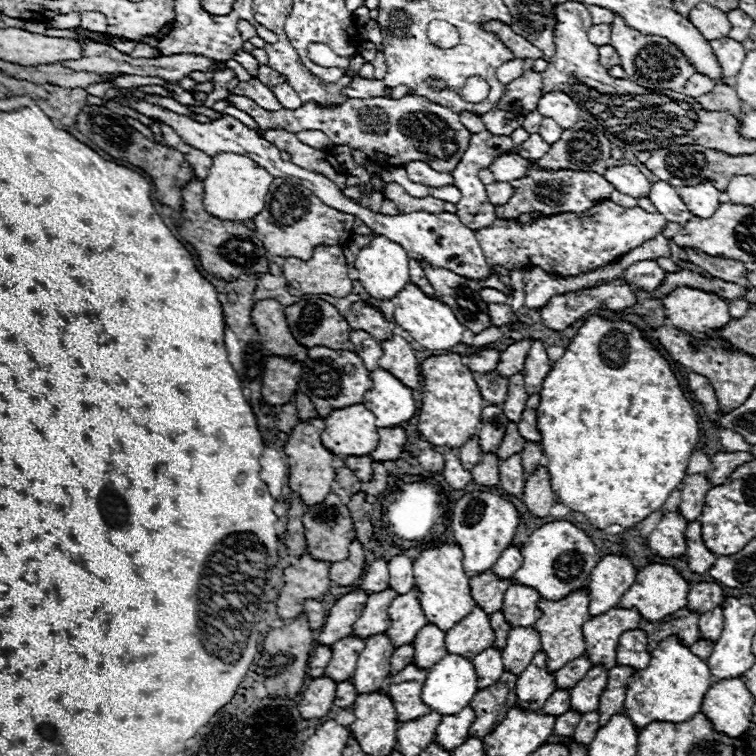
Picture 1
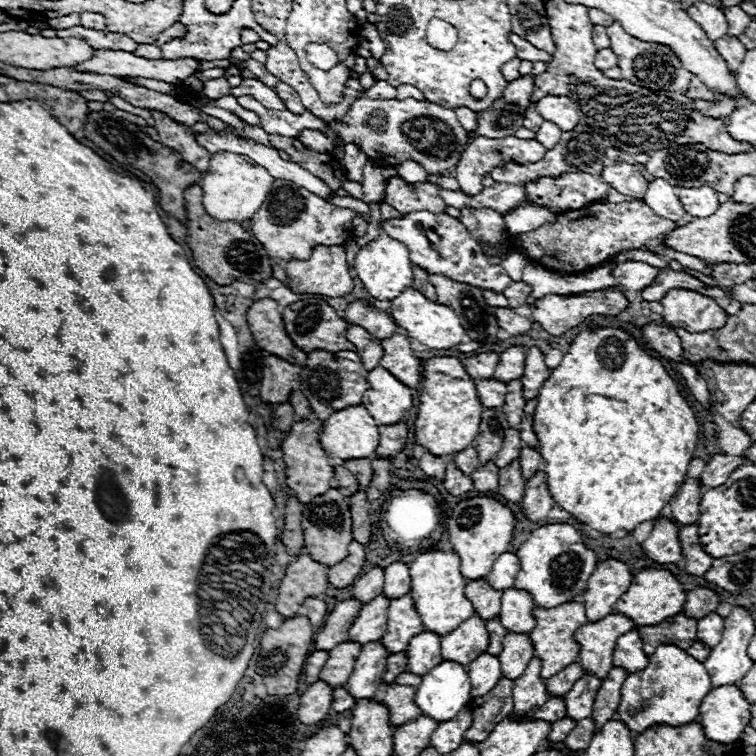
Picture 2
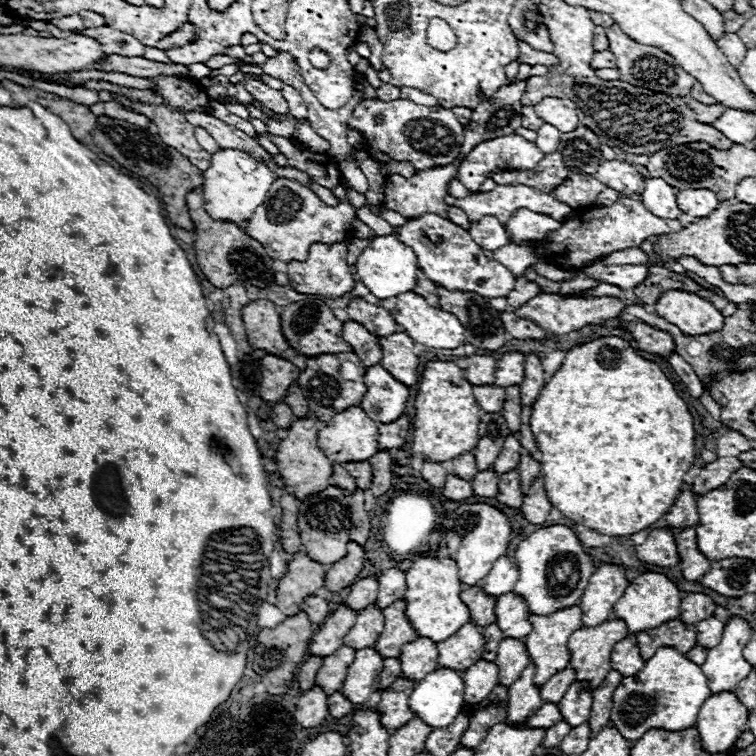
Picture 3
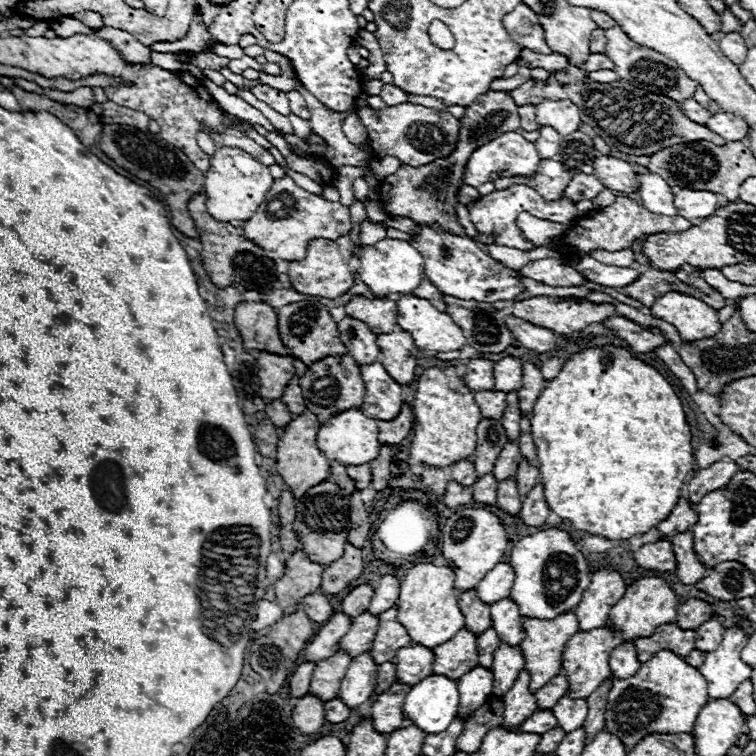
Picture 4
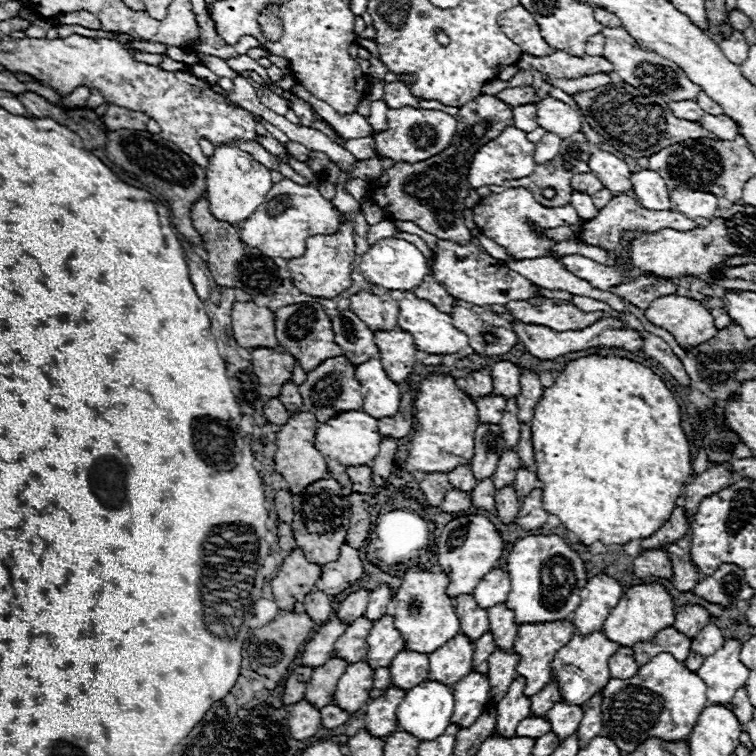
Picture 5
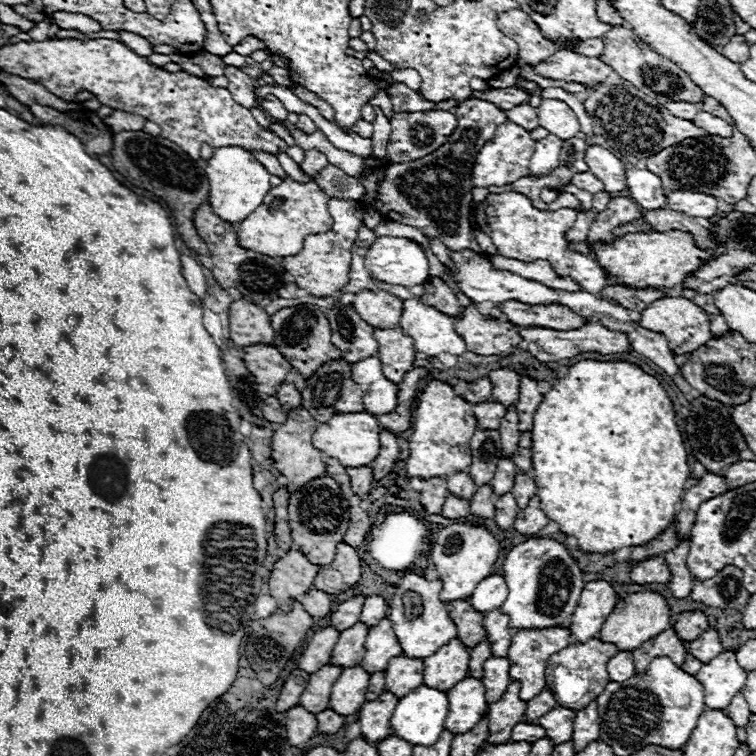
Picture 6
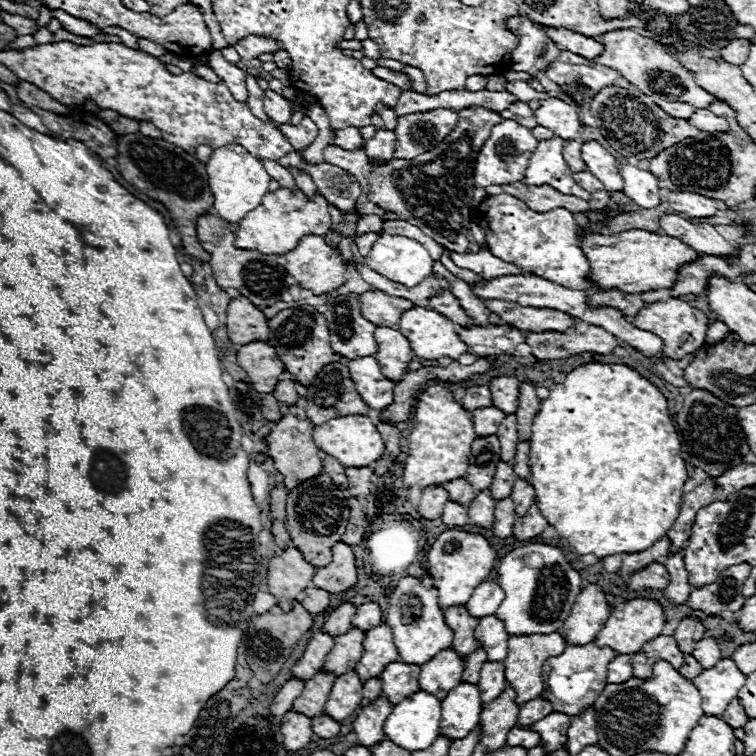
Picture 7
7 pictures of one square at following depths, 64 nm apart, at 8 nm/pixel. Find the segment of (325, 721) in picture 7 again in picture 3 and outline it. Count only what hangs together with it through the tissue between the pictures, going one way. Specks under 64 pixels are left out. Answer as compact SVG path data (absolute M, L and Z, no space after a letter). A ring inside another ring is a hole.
M334 692L332 696L328 696L328 710L334 718L342 718L346 714L350 714L354 708L354 704L350 704L350 700L346 700L346 696L342 696L342 692Z

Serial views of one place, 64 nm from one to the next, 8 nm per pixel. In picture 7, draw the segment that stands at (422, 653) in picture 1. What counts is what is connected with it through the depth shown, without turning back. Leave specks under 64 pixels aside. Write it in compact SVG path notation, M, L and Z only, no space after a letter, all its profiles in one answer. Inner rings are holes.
M402 660L388 664L380 678L382 678L382 696L386 696L392 704L398 704L406 696L418 690L418 664L402 664Z

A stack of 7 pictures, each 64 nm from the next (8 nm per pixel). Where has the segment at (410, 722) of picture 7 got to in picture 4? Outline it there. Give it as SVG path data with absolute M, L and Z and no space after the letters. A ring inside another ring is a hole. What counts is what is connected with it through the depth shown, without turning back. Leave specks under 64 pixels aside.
M432 674L412 686L404 700L404 714L424 732L434 734L450 726L458 714L458 682L442 674Z

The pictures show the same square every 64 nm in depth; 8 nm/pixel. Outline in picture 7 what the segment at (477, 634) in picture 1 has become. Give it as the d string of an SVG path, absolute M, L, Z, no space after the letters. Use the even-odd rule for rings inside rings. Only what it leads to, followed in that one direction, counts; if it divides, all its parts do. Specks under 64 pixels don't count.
M446 648L446 652L438 652L434 660L428 660L420 670L420 688L426 692L432 692L440 700L446 698L446 694L462 682L466 660L454 652L454 648Z

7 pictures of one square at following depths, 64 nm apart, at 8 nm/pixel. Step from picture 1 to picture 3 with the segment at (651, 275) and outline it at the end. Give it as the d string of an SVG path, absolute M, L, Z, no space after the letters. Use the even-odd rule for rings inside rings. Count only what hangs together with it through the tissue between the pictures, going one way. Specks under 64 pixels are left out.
M596 260L596 262L590 262L588 266L584 266L582 272L590 274L596 280L614 284L614 286L618 286L622 290L630 290L630 288L636 288L638 284L642 284L642 280L646 280L648 266L644 266L644 264L604 266L600 260Z

